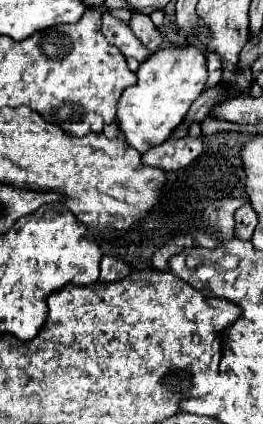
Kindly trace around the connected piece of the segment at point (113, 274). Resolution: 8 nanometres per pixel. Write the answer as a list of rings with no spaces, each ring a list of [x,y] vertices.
[[[105,256],[101,260],[99,282],[117,282],[117,280],[123,280],[127,274],[129,274],[129,266],[125,266],[123,260],[113,256]]]

